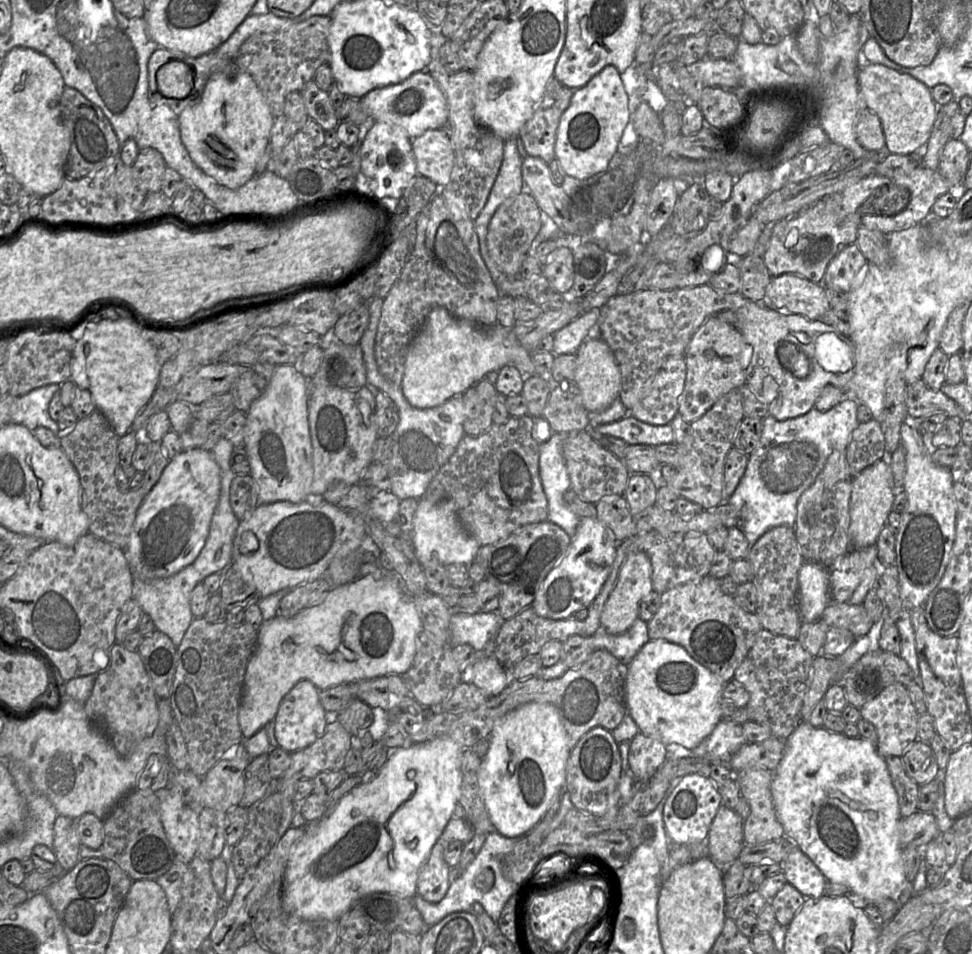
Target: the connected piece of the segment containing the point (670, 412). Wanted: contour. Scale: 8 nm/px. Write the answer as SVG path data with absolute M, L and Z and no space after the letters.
M685 355L668 357L657 372L647 397L629 414L651 425L670 424L678 413L678 398L683 392L686 378Z

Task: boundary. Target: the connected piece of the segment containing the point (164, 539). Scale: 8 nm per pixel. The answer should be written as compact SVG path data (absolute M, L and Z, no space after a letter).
M201 447L183 450L168 465L138 509L124 554L133 576L139 580L170 577L190 565L199 555L208 538L213 514L221 490L221 470L211 451Z

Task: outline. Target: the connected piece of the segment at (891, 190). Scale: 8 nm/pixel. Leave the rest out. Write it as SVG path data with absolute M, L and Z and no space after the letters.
M889 184L876 189L867 199L861 214L893 216L908 204L910 192L899 185Z

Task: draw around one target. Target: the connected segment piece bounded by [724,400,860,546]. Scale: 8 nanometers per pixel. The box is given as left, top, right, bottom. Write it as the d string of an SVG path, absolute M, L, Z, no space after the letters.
M845 400L826 412L812 408L806 414L796 418L777 420L768 415L762 419L762 432L756 448L748 456L745 472L733 494L725 500L736 511L745 506L749 513L742 520L742 530L752 546L767 531L777 526L795 528L797 504L800 496L820 474L834 450L846 451L852 432L858 425L857 409L860 404L854 400Z

